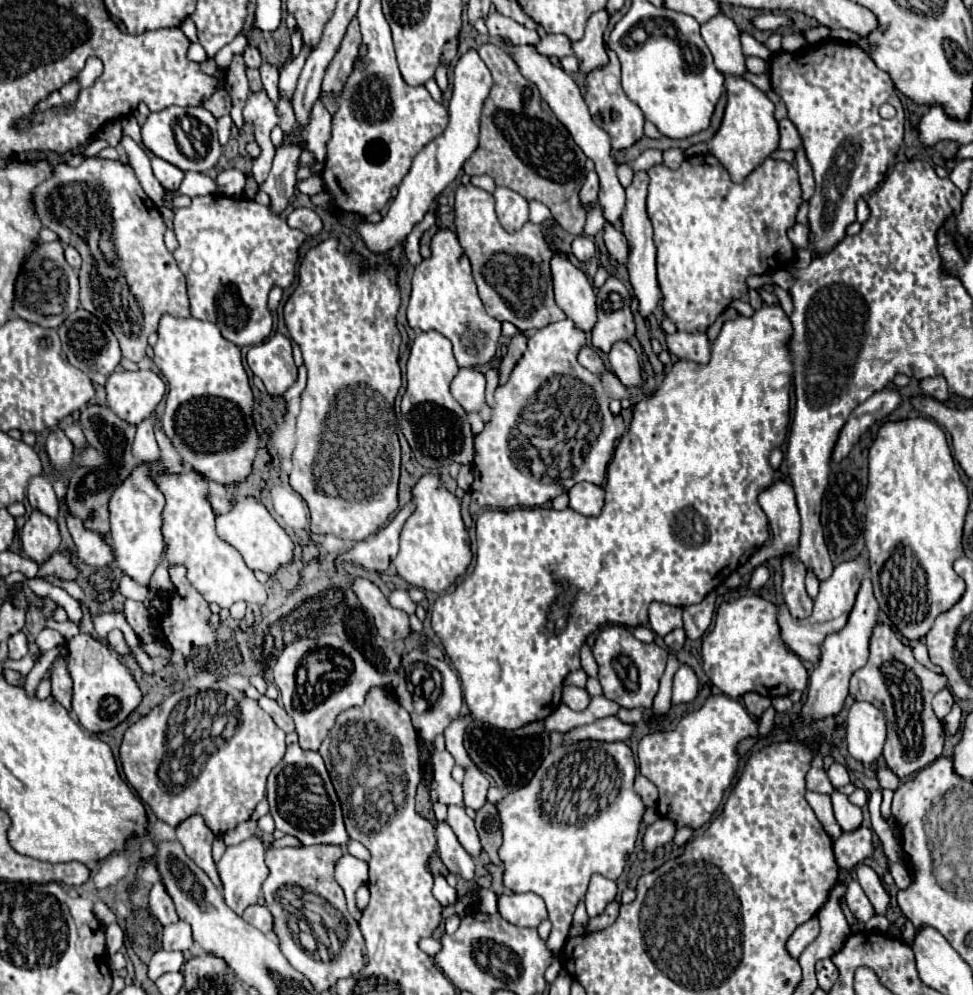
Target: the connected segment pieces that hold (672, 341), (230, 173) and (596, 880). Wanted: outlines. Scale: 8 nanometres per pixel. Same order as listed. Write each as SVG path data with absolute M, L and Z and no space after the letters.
M677 331L673 335L665 335L665 341L667 341L669 351L673 355L677 355L679 359L687 359L687 361L695 361L695 363L709 361L711 343L703 331L695 331L695 333Z
M225 169L217 175L219 195L227 197L241 197L245 189L245 175L239 169Z
M593 875L591 881L589 881L587 895L585 895L587 915L597 917L597 915L605 913L605 907L615 899L615 895L617 895L615 881L611 881L603 875Z

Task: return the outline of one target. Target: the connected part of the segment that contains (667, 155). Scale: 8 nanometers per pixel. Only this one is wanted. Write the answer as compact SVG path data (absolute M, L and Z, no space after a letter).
M667 149L667 151L663 153L663 163L665 163L667 167L671 167L671 169L679 167L683 161L685 161L685 151L683 151L683 149Z

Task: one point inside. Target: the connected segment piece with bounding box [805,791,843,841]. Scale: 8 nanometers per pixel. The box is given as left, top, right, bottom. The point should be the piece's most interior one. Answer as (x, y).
(821, 804)

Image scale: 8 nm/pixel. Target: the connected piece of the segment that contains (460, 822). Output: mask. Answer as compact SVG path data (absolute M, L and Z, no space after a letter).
M451 805L449 807L449 813L447 813L447 823L453 829L453 833L457 835L459 843L463 845L463 849L471 857L479 857L481 851L483 851L483 847L479 843L479 837L477 837L475 825L473 825L473 819L465 813L465 809L459 807L459 805Z

